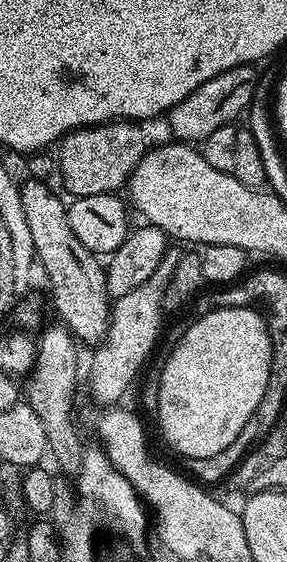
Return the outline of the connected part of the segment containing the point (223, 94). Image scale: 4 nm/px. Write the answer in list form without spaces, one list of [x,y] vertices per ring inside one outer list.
[[[252,64],[230,68],[214,76],[214,80],[206,80],[206,84],[190,92],[190,96],[174,104],[174,108],[166,115],[168,126],[172,129],[171,137],[185,144],[199,144],[217,128],[233,125],[237,121],[235,118],[240,113],[241,117],[251,107],[252,100],[258,93],[256,69],[257,67]]]

